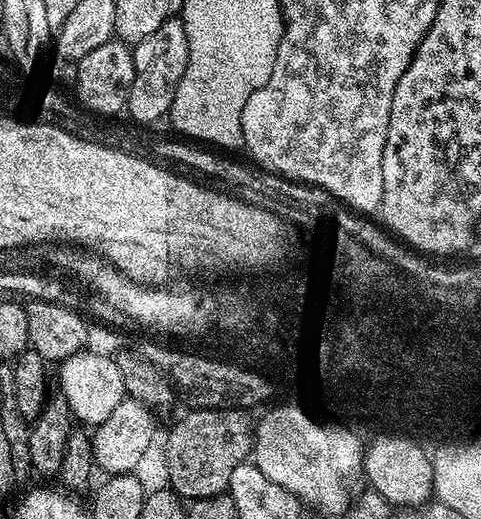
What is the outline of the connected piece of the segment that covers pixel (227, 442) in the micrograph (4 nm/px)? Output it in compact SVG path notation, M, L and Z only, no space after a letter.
M236 406L188 410L169 430L164 464L168 467L167 483L177 496L191 502L227 493L230 474L252 455L254 424L242 413Z

